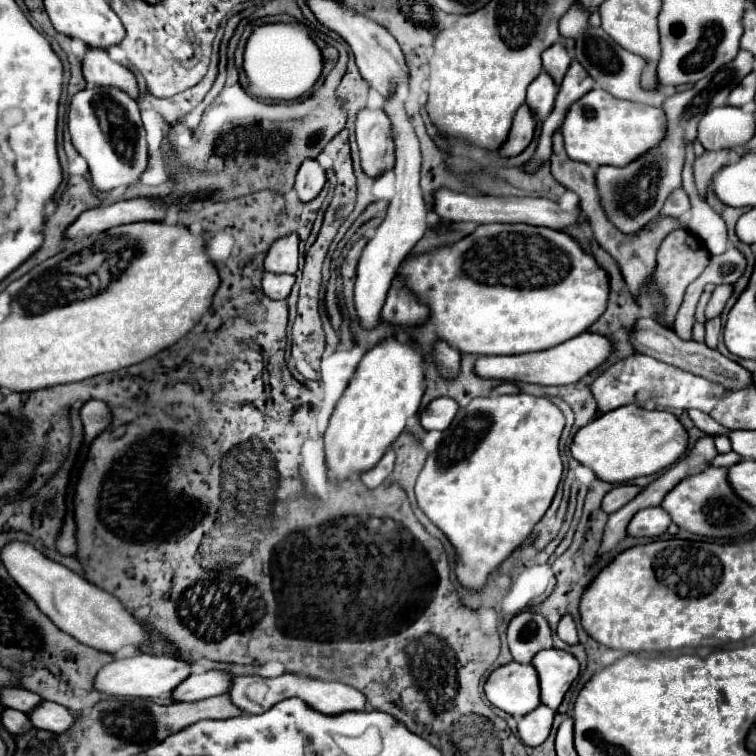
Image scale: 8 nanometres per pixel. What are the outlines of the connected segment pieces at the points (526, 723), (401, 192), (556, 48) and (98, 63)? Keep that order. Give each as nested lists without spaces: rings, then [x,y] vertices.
[[[539,705],[537,709],[529,711],[527,715],[523,715],[517,723],[519,729],[519,737],[525,745],[535,747],[541,745],[549,733],[551,733],[551,725],[553,725],[553,711],[547,709],[545,705]]]
[[[393,95],[385,107],[385,113],[393,121],[395,129],[395,149],[397,149],[397,163],[395,163],[395,197],[391,199],[389,211],[385,221],[379,225],[377,233],[369,239],[367,247],[363,249],[363,255],[357,265],[357,283],[355,283],[355,307],[361,319],[363,327],[373,327],[379,319],[385,295],[391,287],[391,281],[401,265],[401,261],[407,257],[407,253],[417,245],[417,241],[427,231],[427,209],[423,203],[421,187],[419,187],[419,169],[421,169],[421,153],[419,153],[419,141],[413,133],[413,127],[409,123],[409,117],[403,109],[403,103]]]
[[[555,43],[543,51],[543,69],[551,75],[551,79],[555,81],[557,87],[561,85],[569,65],[571,65],[571,59],[569,59],[565,47],[561,47],[559,43]]]
[[[89,49],[83,59],[83,75],[89,85],[97,87],[115,87],[125,91],[129,97],[139,99],[141,91],[137,85],[137,77],[123,65],[109,59],[103,49]]]

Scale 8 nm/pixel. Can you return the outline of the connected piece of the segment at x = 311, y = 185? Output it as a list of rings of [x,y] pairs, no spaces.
[[[315,159],[305,161],[295,177],[295,191],[299,195],[299,201],[309,203],[311,199],[315,199],[319,191],[323,189],[325,181],[327,179],[325,179],[325,171],[321,169],[321,165]]]

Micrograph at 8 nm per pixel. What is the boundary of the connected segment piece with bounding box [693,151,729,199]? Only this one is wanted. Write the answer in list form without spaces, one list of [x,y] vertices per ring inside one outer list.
[[[729,151],[727,153],[703,153],[701,157],[695,159],[693,163],[693,179],[695,179],[695,189],[701,199],[707,199],[707,187],[713,179],[713,175],[729,161]]]

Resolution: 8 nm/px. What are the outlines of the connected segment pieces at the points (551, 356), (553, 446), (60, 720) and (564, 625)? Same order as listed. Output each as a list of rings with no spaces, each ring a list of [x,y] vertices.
[[[587,331],[571,341],[565,341],[545,351],[479,357],[475,363],[475,373],[481,377],[495,377],[495,379],[505,379],[505,381],[523,381],[523,383],[539,383],[539,385],[569,385],[569,383],[577,383],[587,373],[603,365],[611,353],[613,353],[613,341],[609,337]]]
[[[527,393],[475,397],[465,409],[457,413],[451,427],[443,431],[439,447],[429,455],[417,485],[415,495],[423,513],[449,537],[457,549],[457,579],[465,587],[481,589],[489,573],[531,533],[535,523],[549,509],[557,485],[563,475],[563,461],[559,453],[559,439],[565,427],[561,409],[549,399]]]
[[[41,701],[31,713],[27,713],[27,717],[37,729],[47,729],[53,733],[69,729],[73,721],[73,715],[63,705],[57,705],[53,701]]]
[[[563,615],[563,619],[559,621],[559,627],[557,627],[557,635],[567,645],[577,645],[577,629],[575,629],[571,615]]]

